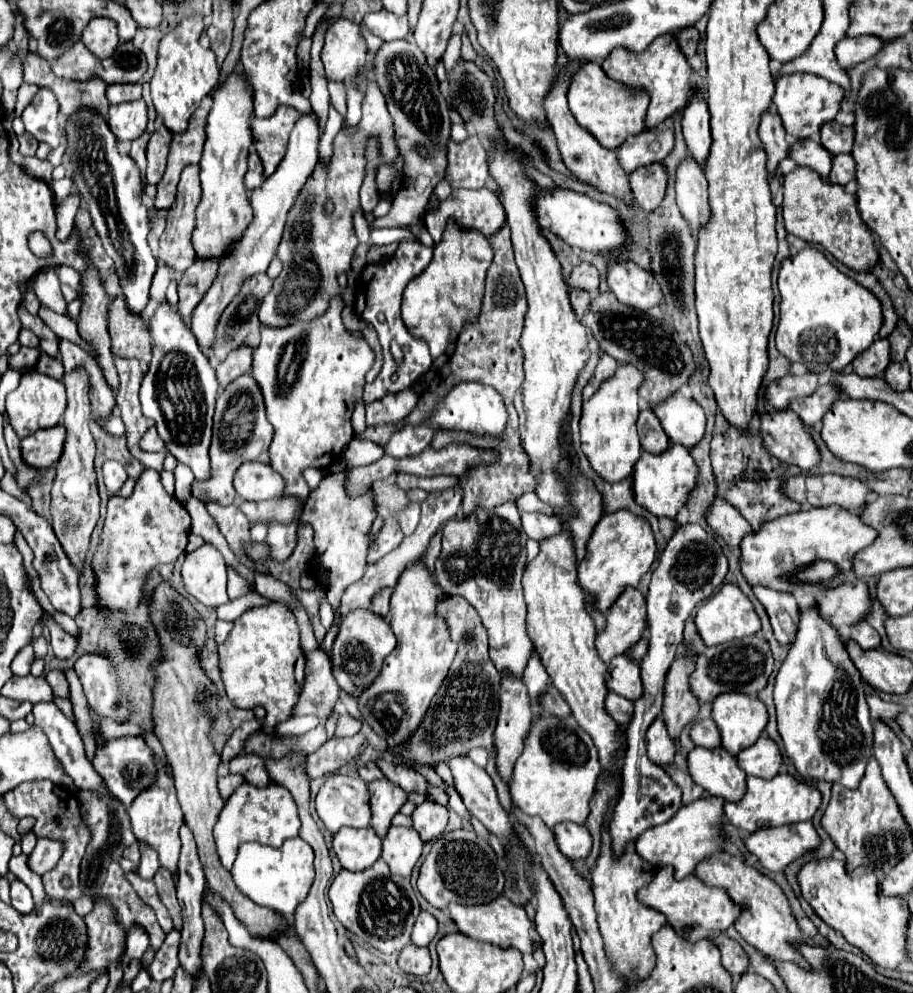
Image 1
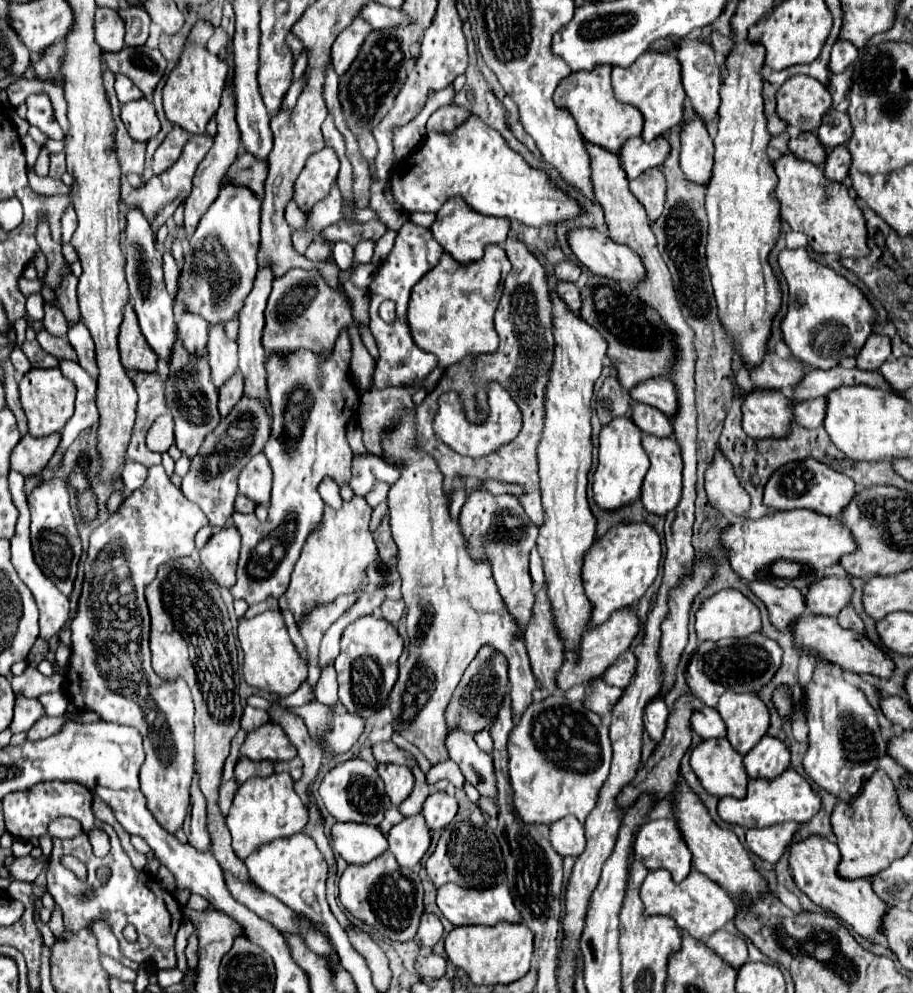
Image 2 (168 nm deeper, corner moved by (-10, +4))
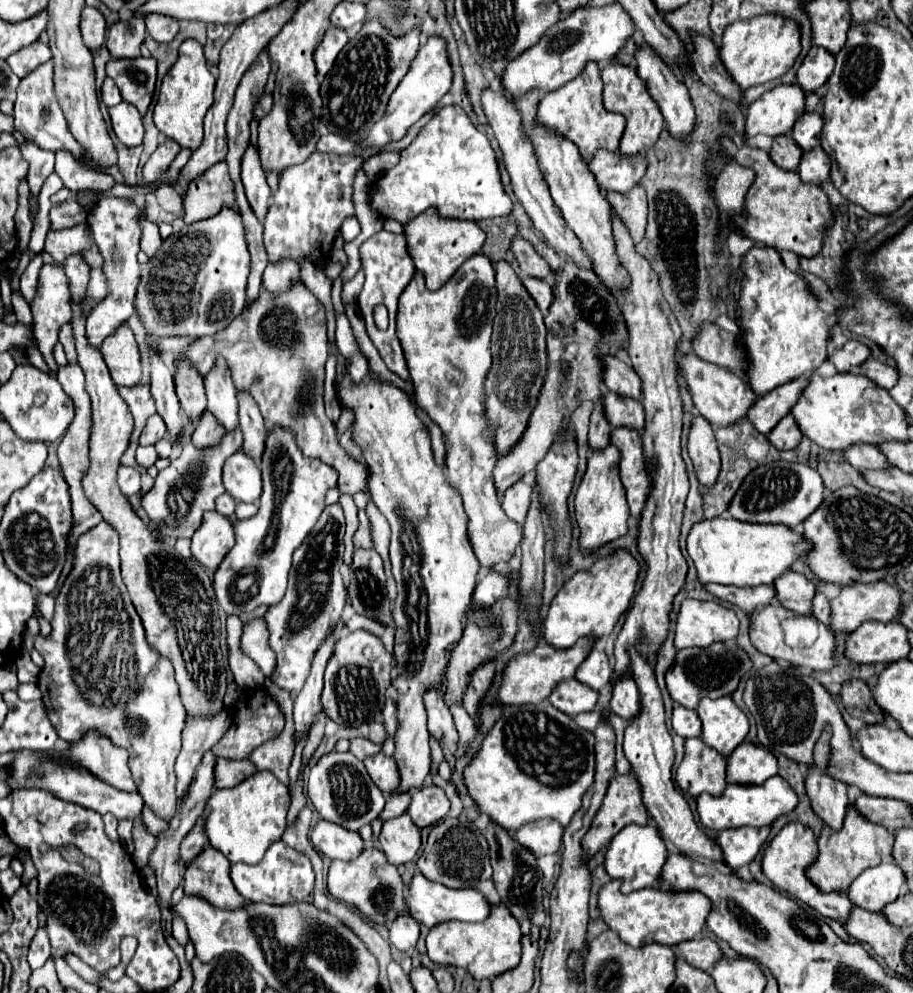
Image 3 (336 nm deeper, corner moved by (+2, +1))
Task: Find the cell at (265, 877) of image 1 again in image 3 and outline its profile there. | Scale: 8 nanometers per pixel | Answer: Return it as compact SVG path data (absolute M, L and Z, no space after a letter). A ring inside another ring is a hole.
M283 840L273 842L269 846L269 850L265 852L265 858L259 864L245 864L245 862L237 862L231 866L231 880L237 888L237 892L251 902L267 902L267 904L289 904L289 902L313 902L313 882L315 882L315 874L311 868L311 862L307 856L299 854L297 850L289 848Z

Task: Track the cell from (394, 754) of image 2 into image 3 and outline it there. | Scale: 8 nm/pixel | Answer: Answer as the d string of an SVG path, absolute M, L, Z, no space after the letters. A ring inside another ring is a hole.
M353 738L353 740L349 740L349 742L351 742L349 752L351 752L353 756L357 756L359 760L365 760L367 756L373 756L373 754L377 754L377 752L381 750L379 744L373 744L371 740L365 740L365 738Z

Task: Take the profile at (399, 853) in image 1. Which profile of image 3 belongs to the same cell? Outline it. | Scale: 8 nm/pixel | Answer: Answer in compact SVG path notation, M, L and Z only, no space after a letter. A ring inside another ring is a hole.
M401 814L383 824L379 842L389 862L399 866L415 858L421 846L421 834L419 834L419 828L409 818L409 814Z

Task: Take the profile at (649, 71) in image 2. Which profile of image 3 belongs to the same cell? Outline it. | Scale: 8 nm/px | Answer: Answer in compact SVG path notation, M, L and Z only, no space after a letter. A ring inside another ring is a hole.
M611 62L601 70L601 76L603 76L603 82L605 82L605 90L603 90L605 110L607 112L619 112L627 120L627 128L625 128L625 134L621 138L619 152L625 154L625 156L635 156L643 150L653 148L661 130L663 130L663 126L665 126L665 122L663 122L663 114L659 110L659 106L649 96L645 82L641 82L641 78L637 78L635 68Z

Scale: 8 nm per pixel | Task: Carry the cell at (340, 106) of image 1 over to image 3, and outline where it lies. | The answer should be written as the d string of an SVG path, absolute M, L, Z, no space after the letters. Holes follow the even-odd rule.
M355 218L345 220L343 226L341 226L341 236L343 236L343 240L349 242L349 240L353 240L357 234L359 234L359 222L357 222Z

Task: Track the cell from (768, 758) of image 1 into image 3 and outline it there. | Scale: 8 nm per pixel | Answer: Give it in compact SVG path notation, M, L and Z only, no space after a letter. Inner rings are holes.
M743 742L727 758L729 784L763 784L767 778L777 774L777 758L763 746Z

